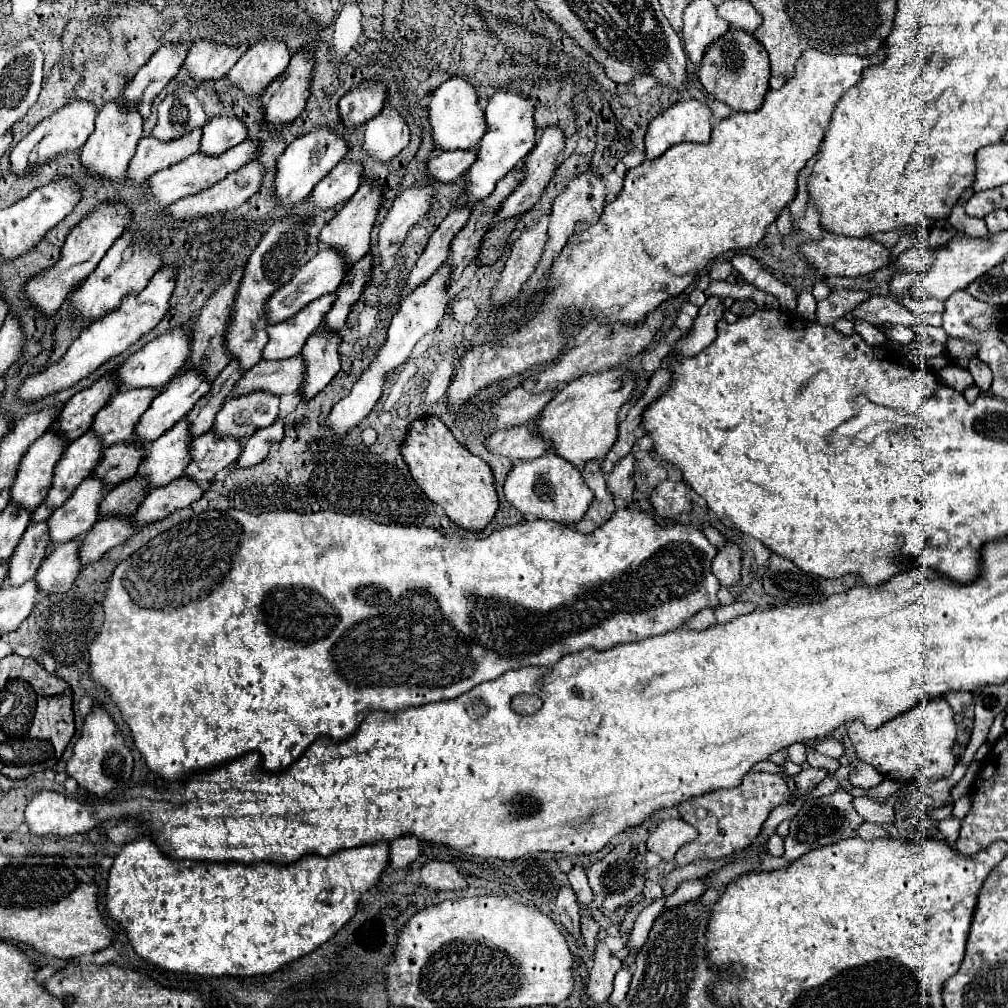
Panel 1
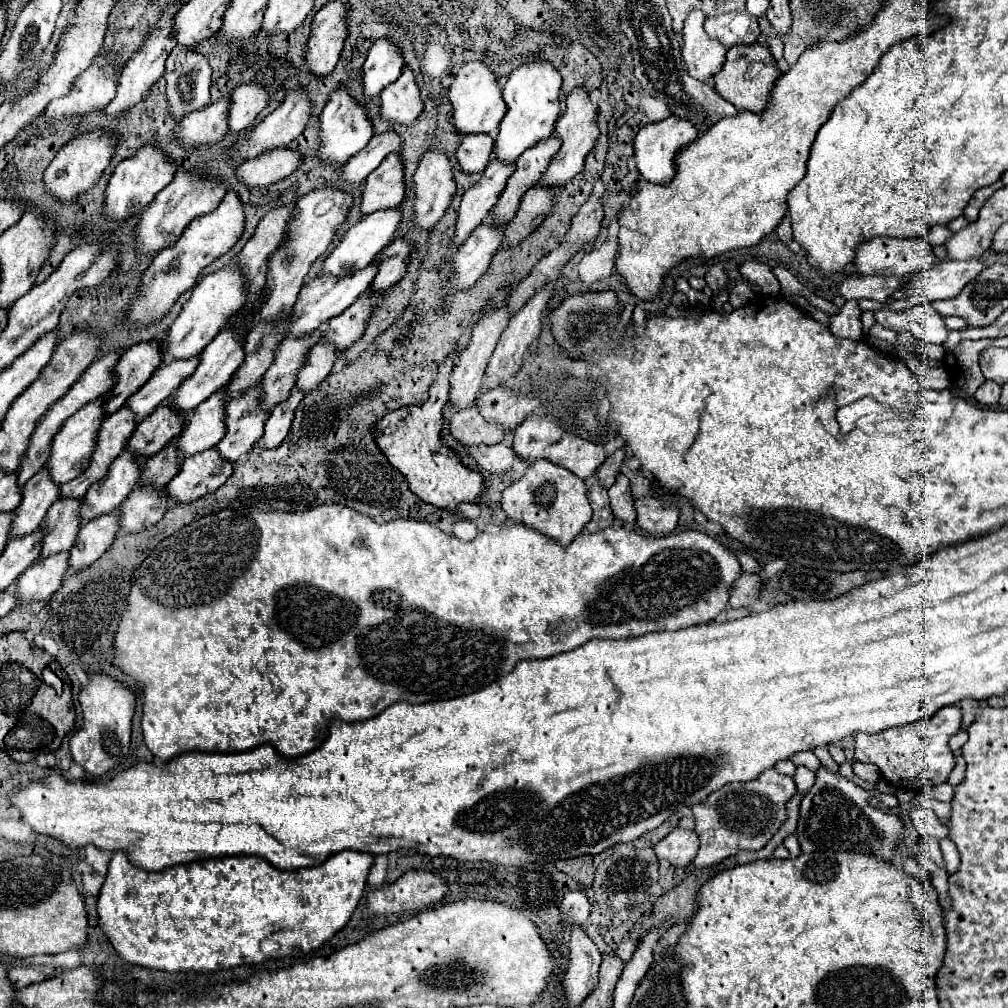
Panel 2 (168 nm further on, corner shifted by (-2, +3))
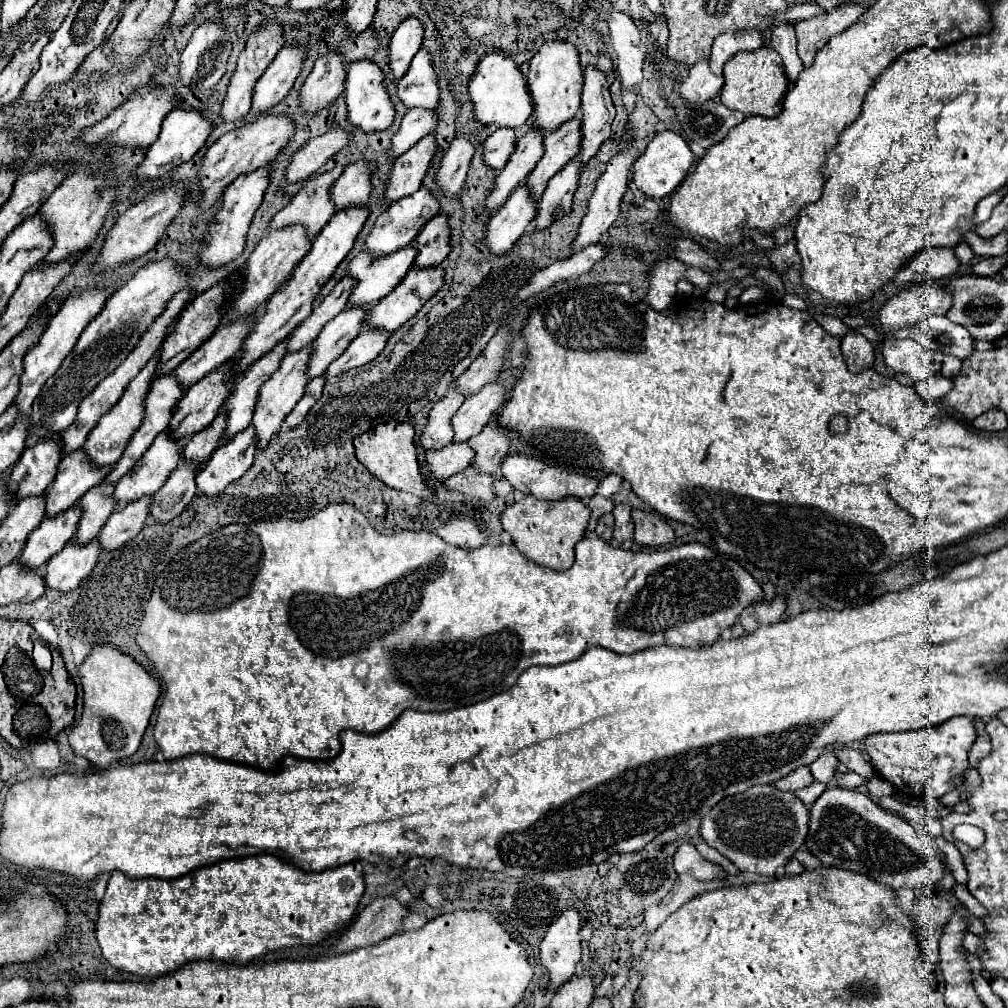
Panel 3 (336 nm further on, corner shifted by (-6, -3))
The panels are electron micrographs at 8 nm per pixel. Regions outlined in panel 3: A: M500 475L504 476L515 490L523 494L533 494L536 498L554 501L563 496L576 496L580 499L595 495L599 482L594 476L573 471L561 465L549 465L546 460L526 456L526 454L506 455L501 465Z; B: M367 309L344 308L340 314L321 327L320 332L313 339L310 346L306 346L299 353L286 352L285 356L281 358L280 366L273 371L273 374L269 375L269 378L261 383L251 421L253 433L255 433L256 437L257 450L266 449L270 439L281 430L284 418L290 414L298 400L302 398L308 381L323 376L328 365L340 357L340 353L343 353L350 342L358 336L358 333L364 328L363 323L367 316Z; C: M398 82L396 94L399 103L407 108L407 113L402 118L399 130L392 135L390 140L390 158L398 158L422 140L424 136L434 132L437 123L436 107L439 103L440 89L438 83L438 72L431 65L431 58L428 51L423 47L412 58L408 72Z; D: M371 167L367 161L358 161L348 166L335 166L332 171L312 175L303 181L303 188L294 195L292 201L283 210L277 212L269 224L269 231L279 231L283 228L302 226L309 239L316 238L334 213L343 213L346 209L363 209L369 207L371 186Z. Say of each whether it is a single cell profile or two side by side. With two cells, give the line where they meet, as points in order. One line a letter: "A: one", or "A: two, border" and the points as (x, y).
A: one
B: two, border (310, 346), (308, 357), (304, 363), (304, 376), (307, 381)
C: two, border (407, 109), (423, 108), (435, 111)
D: two, border (344, 167), (341, 174), (328, 188), (328, 199), (335, 212)

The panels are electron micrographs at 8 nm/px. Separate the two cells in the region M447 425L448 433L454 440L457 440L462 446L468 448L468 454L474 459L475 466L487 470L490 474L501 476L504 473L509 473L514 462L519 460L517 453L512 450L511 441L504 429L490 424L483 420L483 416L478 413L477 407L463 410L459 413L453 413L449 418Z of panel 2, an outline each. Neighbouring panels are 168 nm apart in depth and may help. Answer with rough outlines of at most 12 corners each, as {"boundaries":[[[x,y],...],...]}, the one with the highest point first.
{"boundaries":[[[477,407],[453,413],[448,433],[462,446],[508,438]],[[509,439],[467,448],[475,466],[496,476],[519,460]]]}

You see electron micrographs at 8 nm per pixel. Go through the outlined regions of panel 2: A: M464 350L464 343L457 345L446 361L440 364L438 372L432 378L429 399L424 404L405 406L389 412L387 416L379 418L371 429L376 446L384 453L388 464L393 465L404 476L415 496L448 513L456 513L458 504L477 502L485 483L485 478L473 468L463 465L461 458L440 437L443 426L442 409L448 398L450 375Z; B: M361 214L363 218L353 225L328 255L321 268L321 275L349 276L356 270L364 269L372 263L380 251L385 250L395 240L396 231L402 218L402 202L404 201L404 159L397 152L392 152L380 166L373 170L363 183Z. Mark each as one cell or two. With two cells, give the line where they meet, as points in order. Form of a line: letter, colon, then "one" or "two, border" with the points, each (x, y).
A: one
B: two, border (401, 203), (393, 207), (377, 209), (363, 215)

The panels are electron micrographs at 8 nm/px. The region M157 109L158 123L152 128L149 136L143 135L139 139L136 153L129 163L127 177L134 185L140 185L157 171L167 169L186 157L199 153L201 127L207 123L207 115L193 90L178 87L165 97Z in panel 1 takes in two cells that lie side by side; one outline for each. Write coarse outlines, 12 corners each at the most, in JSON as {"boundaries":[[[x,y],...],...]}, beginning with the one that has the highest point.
{"boundaries":[[[178,87],[158,105],[149,137],[180,139],[207,123],[193,90]],[[201,128],[180,139],[139,139],[134,185],[199,153]]]}

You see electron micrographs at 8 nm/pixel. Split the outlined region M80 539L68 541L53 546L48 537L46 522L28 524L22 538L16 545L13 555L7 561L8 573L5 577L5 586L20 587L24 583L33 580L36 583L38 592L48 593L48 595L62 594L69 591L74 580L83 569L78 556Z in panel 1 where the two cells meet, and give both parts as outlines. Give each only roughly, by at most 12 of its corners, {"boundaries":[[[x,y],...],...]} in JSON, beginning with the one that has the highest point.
{"boundaries":[[[46,522],[28,524],[7,561],[5,586],[33,580],[53,547]],[[80,539],[51,547],[34,574],[38,592],[66,593],[83,569]]]}

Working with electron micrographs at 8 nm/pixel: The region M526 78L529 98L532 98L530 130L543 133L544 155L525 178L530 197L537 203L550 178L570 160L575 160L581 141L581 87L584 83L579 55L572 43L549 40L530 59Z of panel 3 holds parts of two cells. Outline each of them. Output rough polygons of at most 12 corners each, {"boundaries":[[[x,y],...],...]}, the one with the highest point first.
{"boundaries":[[[549,40],[530,59],[530,130],[559,130],[581,111],[576,48]],[[580,114],[543,133],[544,155],[525,178],[538,203],[550,178],[575,160]]]}

